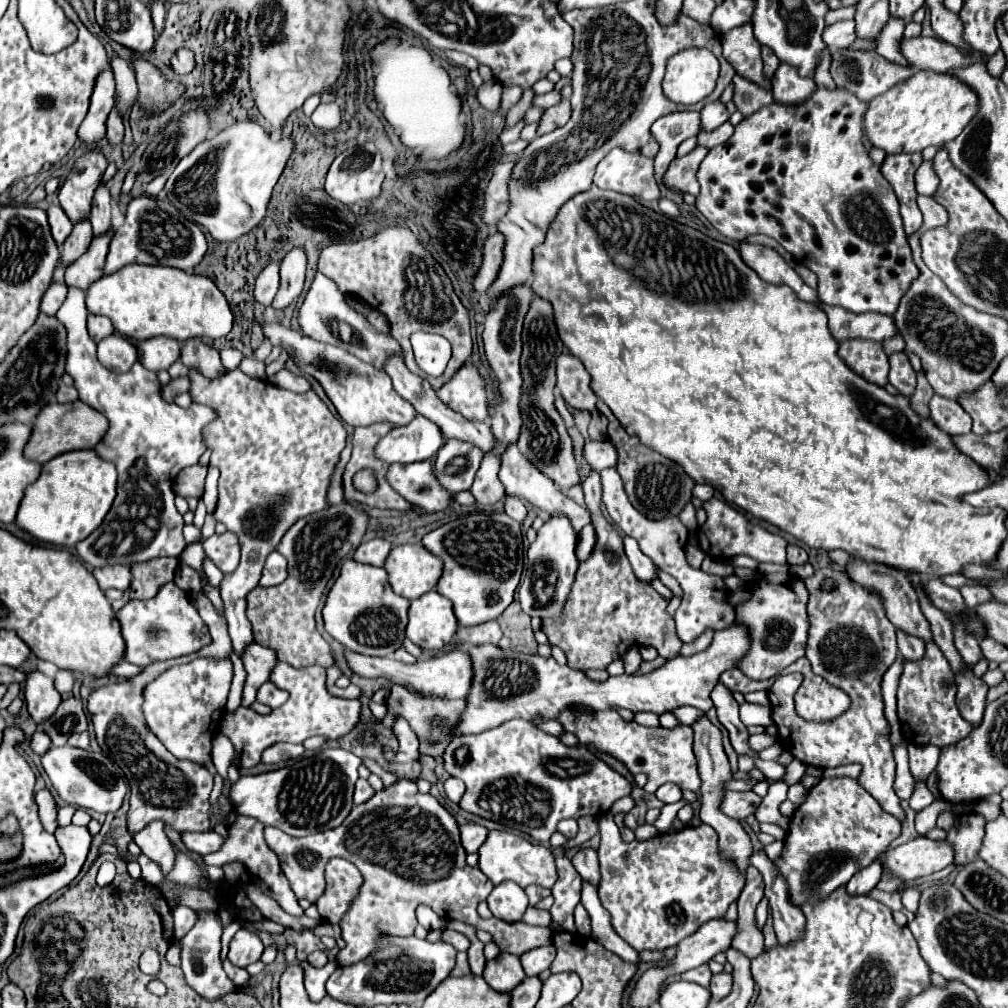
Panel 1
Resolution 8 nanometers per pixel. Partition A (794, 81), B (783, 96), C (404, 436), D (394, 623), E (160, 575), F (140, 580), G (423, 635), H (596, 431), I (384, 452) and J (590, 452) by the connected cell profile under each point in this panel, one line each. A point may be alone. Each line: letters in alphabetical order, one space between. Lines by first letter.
A B
C I
D
E F
G
H
J

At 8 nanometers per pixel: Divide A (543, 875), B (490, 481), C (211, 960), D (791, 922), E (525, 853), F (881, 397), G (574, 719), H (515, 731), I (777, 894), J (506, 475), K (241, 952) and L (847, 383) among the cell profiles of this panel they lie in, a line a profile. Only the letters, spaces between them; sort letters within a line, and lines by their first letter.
A E
B
C
D I
F L
G
H
J
K

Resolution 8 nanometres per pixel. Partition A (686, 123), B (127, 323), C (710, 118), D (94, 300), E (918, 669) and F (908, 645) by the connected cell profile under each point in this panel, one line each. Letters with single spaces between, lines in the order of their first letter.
A
B D
C
E
F

